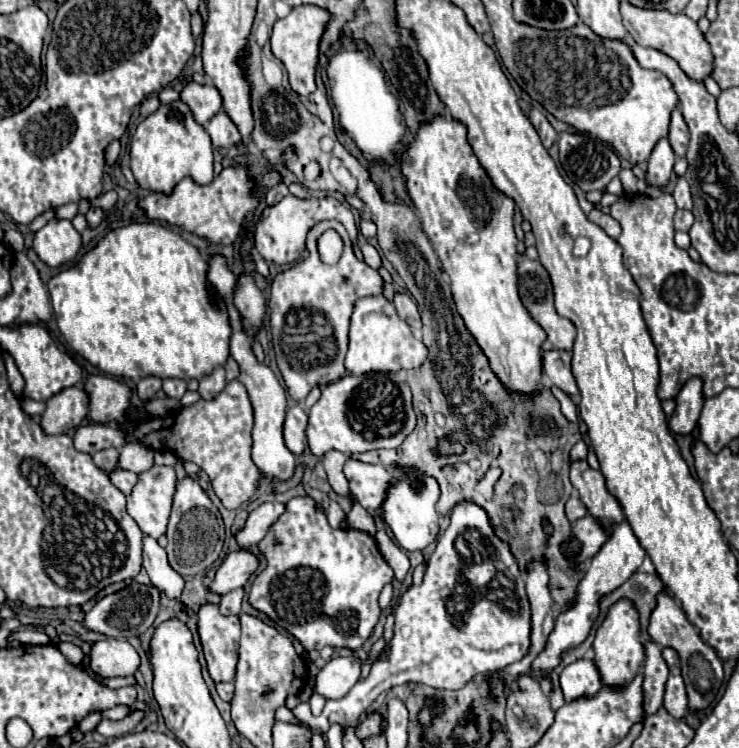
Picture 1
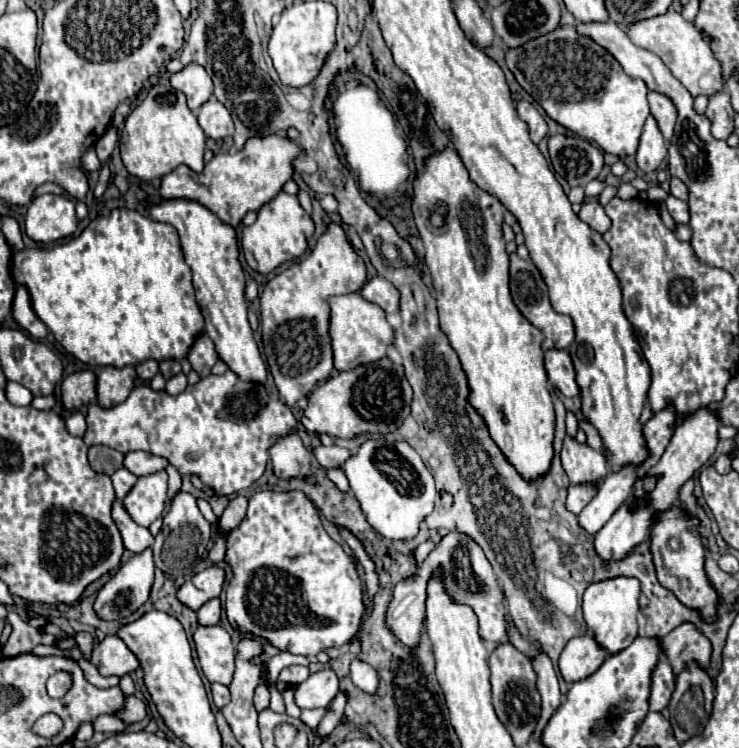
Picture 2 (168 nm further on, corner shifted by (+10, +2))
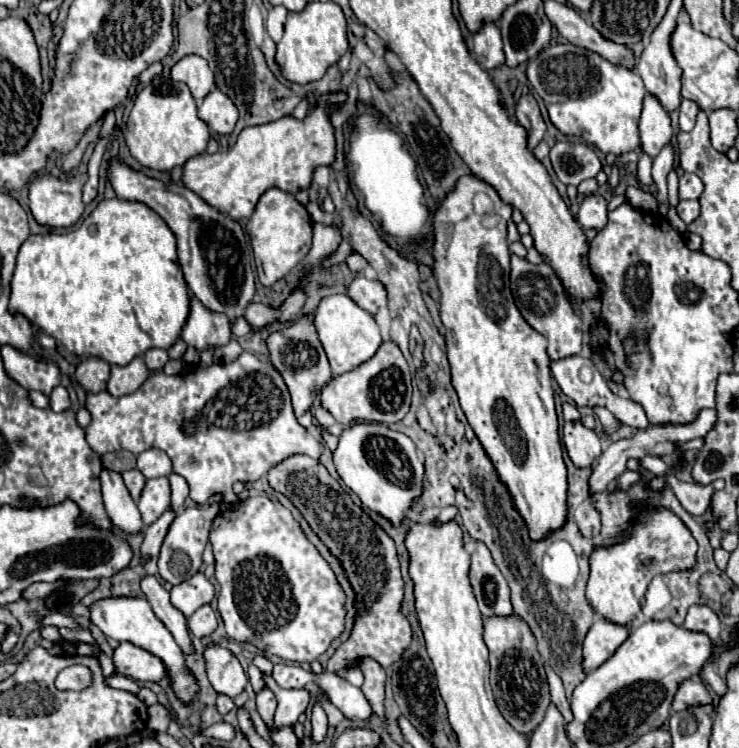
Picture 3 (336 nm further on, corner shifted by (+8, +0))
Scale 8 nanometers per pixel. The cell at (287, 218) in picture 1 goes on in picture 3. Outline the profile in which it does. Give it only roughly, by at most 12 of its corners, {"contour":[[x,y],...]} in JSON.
{"contour":[[269,188],[247,222],[259,282],[273,286],[311,248],[311,218]]}

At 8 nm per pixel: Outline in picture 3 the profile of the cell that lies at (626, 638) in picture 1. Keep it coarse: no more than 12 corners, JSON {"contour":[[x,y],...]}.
{"contour":[[637,506],[627,538],[589,556],[587,600],[629,624],[649,582],[691,570],[697,542]]}

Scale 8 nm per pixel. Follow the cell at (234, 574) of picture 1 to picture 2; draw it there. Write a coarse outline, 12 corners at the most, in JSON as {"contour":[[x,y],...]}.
{"contour":[[213,564],[179,588],[177,598],[191,610],[217,598],[225,570]]}

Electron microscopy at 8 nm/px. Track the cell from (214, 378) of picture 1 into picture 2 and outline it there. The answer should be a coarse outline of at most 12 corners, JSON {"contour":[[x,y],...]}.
{"contour":[[207,334],[195,340],[187,360],[201,378],[219,358]]}

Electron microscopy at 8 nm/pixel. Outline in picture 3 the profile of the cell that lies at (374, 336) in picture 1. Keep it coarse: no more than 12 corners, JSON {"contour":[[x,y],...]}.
{"contour":[[347,294],[323,298],[313,324],[333,374],[381,344],[373,316]]}

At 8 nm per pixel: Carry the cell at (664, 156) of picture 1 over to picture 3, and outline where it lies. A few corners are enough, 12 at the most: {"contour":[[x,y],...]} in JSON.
{"contour":[[643,100],[639,136],[651,158],[673,136],[669,112]]}

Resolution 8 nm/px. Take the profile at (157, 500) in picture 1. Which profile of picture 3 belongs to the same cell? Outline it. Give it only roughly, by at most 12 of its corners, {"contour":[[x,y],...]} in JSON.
{"contour":[[167,478],[147,480],[137,508],[145,526],[171,506]]}

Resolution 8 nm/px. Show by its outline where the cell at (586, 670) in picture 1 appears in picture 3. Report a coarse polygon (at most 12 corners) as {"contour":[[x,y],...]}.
{"contour":[[595,616],[583,642],[583,668],[591,672],[627,640],[633,624]]}

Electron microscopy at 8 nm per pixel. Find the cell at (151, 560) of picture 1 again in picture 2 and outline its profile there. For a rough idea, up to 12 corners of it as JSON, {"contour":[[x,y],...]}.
{"contour":[[119,500],[113,520],[129,552],[141,554],[153,544],[149,530],[135,524]]}

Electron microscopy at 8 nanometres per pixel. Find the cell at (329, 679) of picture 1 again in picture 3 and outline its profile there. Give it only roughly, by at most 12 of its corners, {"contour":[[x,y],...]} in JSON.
{"contour":[[271,676],[263,680],[277,696],[275,728],[293,726],[309,706],[309,694],[283,690]]}

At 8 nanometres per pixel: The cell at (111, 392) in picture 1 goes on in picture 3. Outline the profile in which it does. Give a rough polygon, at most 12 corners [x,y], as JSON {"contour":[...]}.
{"contour":[[143,356],[111,366],[107,390],[131,394],[149,378]]}

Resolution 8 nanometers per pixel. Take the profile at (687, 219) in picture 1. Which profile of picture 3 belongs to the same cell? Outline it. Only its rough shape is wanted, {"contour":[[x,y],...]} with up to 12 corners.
{"contour":[[681,200],[677,212],[691,224],[701,212],[699,200]]}

